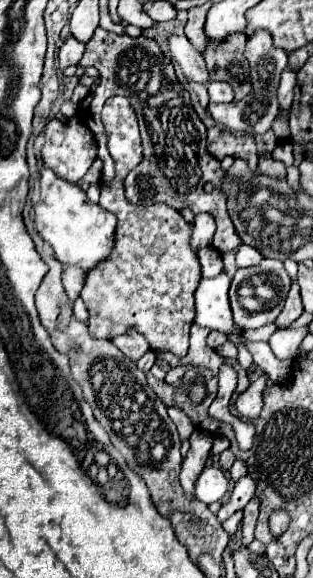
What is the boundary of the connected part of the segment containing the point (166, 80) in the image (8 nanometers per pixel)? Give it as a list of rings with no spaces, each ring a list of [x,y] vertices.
[[[99,28],[95,38],[87,44],[81,66],[95,66],[99,70],[101,82],[95,92],[79,104],[77,118],[81,118],[87,128],[103,140],[103,124],[101,124],[101,106],[107,98],[121,94],[131,100],[135,112],[139,116],[141,140],[143,140],[143,160],[141,164],[129,172],[125,178],[125,192],[131,204],[151,206],[163,202],[175,210],[191,208],[193,214],[207,212],[215,218],[217,232],[213,234],[211,246],[219,252],[231,252],[241,244],[225,208],[227,196],[217,188],[223,178],[223,170],[219,160],[215,160],[205,146],[207,128],[199,120],[197,112],[191,106],[189,92],[177,82],[173,64],[163,56],[157,42],[139,36],[117,36]]]

